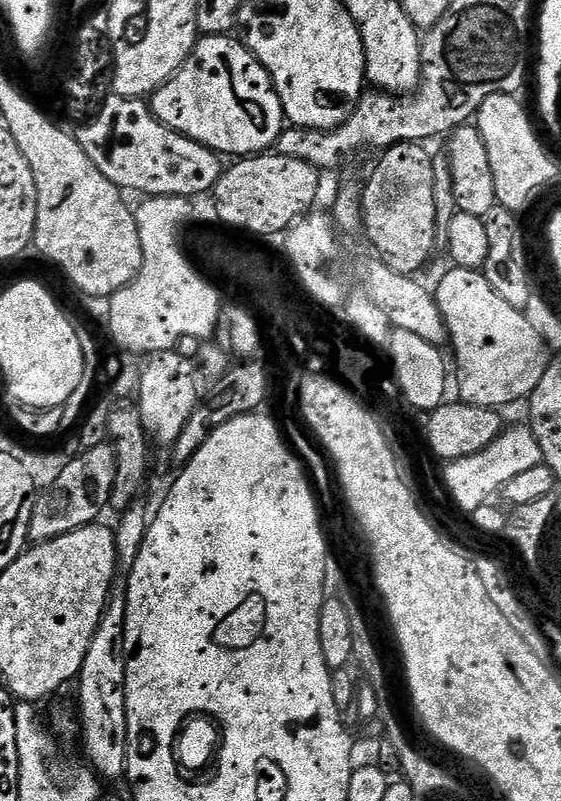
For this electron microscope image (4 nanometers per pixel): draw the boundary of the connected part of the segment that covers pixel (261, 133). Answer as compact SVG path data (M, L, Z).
M228 34L201 35L186 62L157 92L152 93L150 107L163 124L181 132L186 138L225 157L228 155L232 156L228 158L243 158L267 153L279 140L286 121L284 107L278 98L276 87L272 85L272 75L261 66L260 59L243 42L239 39L231 40L232 38Z

